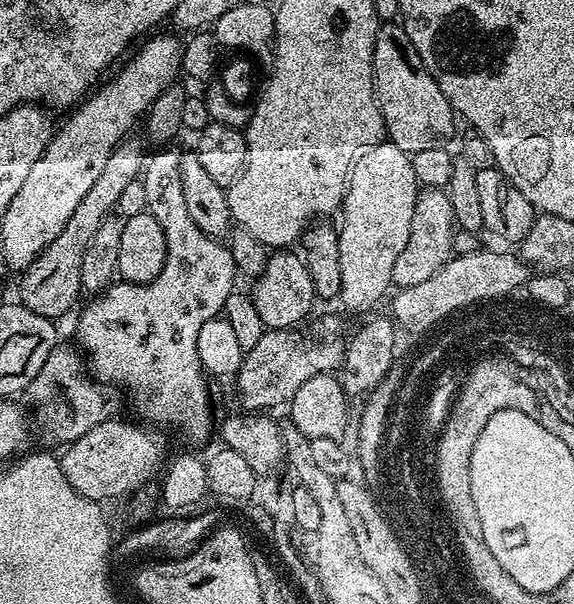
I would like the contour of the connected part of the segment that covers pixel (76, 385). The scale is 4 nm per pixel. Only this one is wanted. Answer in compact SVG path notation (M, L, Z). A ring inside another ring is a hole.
M58 343L46 363L38 370L38 375L28 385L26 397L32 400L36 408L34 425L40 428L40 437L48 445L67 447L77 441L90 427L111 421L120 409L121 394L115 388L98 383L86 368L85 358L75 344Z

